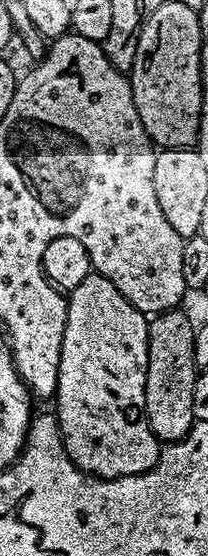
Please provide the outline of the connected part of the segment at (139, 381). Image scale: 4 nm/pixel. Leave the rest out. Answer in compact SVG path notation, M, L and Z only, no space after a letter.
M92 272L80 285L69 291L66 304L66 323L64 324L64 340L60 348L60 368L58 369L58 393L56 417L58 430L62 433L62 447L68 452L75 466L85 474L93 474L96 478L123 478L133 474L143 474L153 468L158 462L160 443L146 419L144 392L146 391L146 373L148 372L148 344L150 343L150 328L147 315L141 314L124 295L108 281L103 274Z

